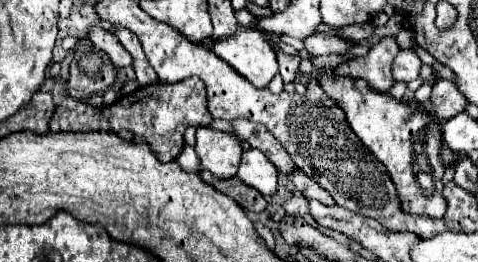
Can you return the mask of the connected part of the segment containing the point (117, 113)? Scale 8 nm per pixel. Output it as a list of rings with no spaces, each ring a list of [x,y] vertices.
[[[188,77],[184,81],[162,85],[154,83],[148,87],[140,87],[130,95],[122,95],[116,103],[108,107],[92,107],[88,103],[76,99],[62,99],[56,105],[54,115],[48,123],[50,131],[114,131],[128,129],[134,135],[140,135],[148,141],[152,153],[158,161],[174,161],[182,151],[182,135],[186,127],[210,127],[212,117],[206,107],[206,87],[202,79]]]

